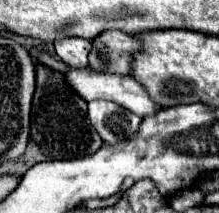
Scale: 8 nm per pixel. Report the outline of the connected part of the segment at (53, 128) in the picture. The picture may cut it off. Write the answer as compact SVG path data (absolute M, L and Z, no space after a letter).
M37 64L37 86L31 110L31 138L49 160L73 160L83 152L97 152L103 146L101 136L95 132L87 118L87 102L67 84L65 74L45 64Z

